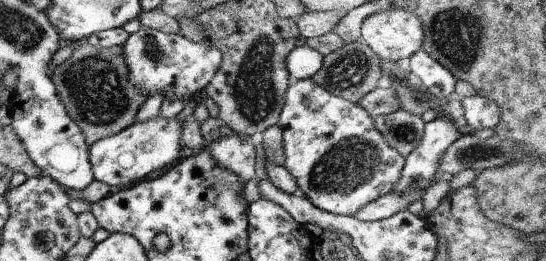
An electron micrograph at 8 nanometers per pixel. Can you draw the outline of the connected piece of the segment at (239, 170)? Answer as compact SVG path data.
M231 132L205 146L219 168L231 170L237 178L248 181L255 177L255 148L249 137Z

